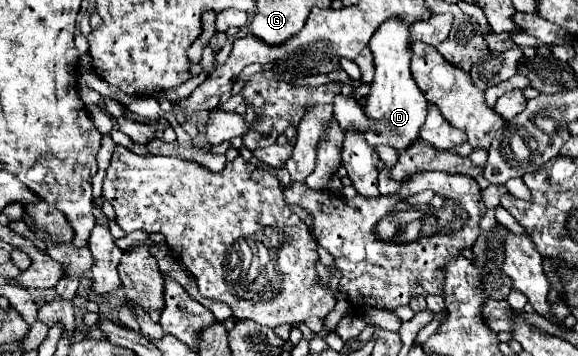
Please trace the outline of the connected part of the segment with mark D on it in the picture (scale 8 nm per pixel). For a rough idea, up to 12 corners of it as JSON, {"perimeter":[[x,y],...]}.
{"perimeter":[[406,23],[370,39],[376,73],[362,109],[372,147],[406,149],[428,103],[410,75]]}

